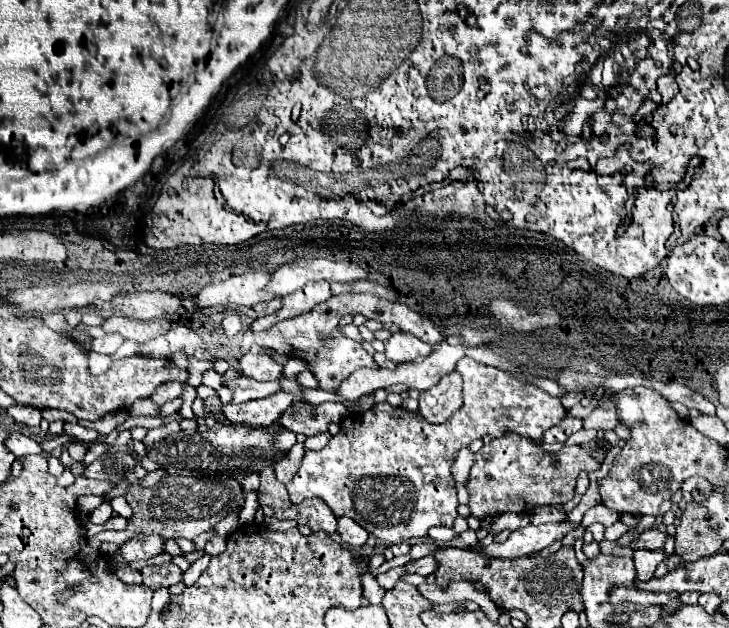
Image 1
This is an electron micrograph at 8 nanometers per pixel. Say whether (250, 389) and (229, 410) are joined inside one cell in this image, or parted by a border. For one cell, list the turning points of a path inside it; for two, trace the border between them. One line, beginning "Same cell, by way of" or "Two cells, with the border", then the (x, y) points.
Two cells, with the border (232, 404), (242, 404)

